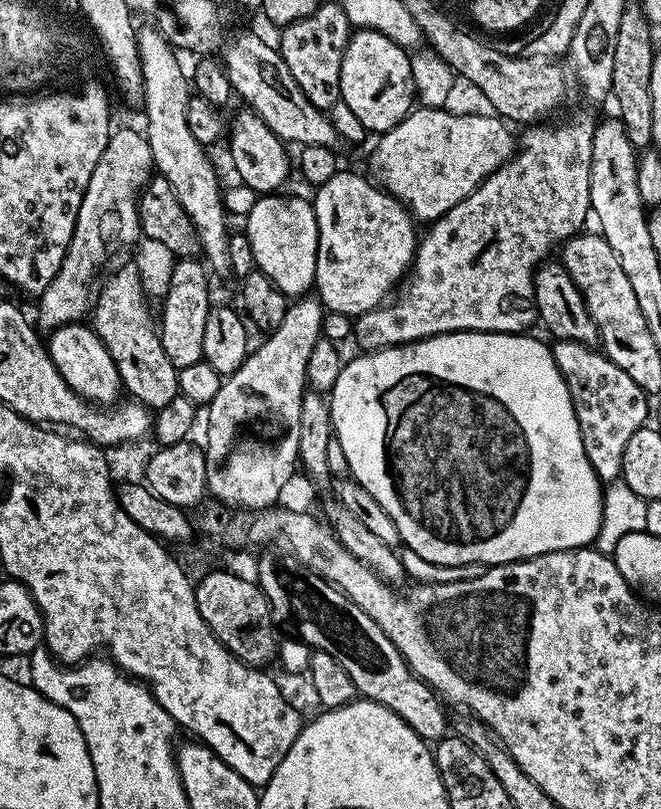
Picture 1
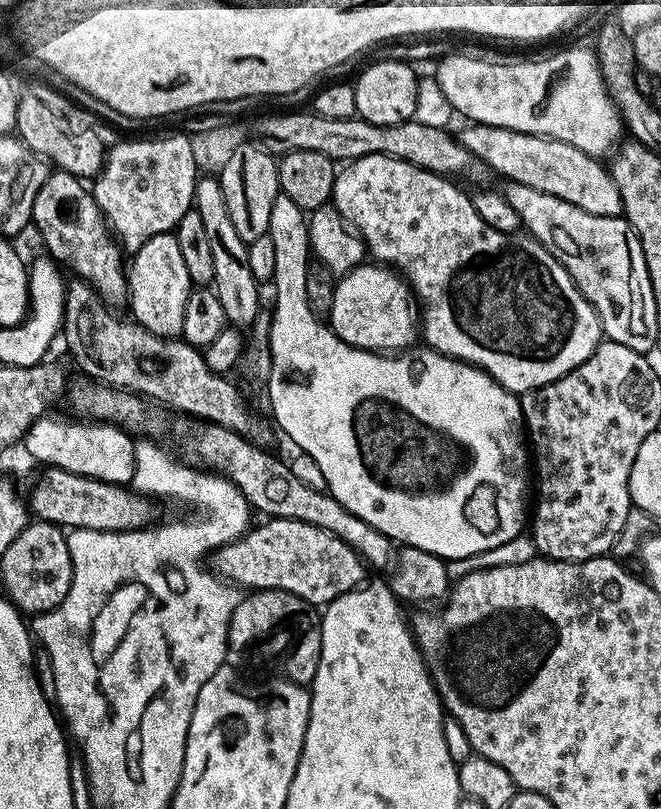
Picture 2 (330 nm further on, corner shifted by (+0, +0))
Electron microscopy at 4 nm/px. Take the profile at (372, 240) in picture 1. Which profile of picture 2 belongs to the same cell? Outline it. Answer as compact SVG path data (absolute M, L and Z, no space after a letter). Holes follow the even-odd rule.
M370 154L366 158L358 158L347 166L341 167L336 174L331 203L347 220L349 225L358 233L364 242L364 247L370 253L373 261L379 262L397 272L408 281L415 299L418 301L418 316L422 321L422 340L433 352L441 352L444 356L452 356L455 360L462 360L465 364L473 364L480 368L487 376L497 380L508 392L523 394L531 388L541 388L558 378L562 378L570 370L582 366L602 339L600 320L590 302L576 288L576 284L566 274L566 270L556 261L536 239L527 234L512 234L494 230L494 226L486 226L472 205L472 196L459 188L459 183L439 176L433 172L422 170L418 166L410 166L410 162L402 162L398 158L390 158L382 154Z

